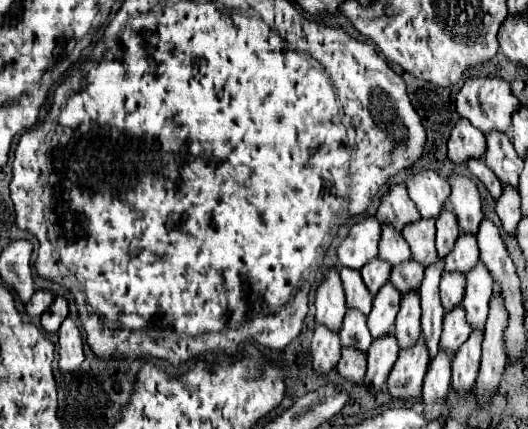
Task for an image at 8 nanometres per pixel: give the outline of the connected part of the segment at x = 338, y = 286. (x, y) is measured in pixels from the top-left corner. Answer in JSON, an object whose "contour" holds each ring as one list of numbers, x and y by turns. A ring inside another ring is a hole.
{"contour":[[328,270,326,280,316,290,314,304,316,304,316,322,332,332,340,332,342,318,346,314,346,302,340,274,336,270]]}

